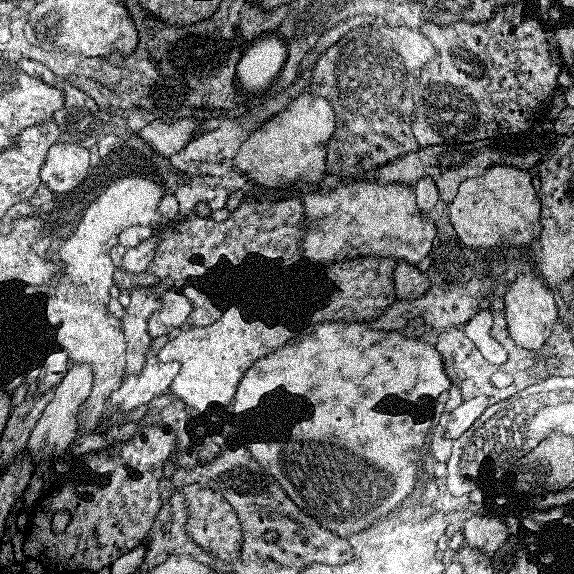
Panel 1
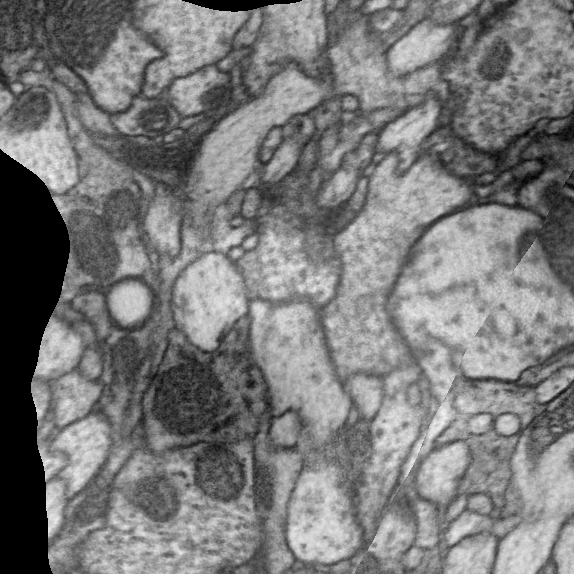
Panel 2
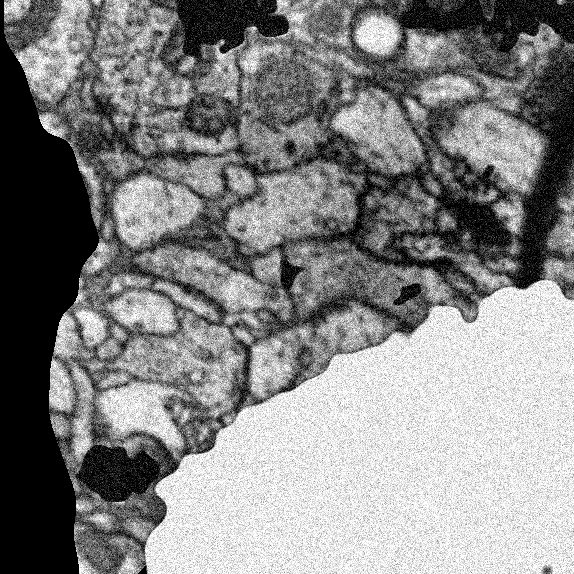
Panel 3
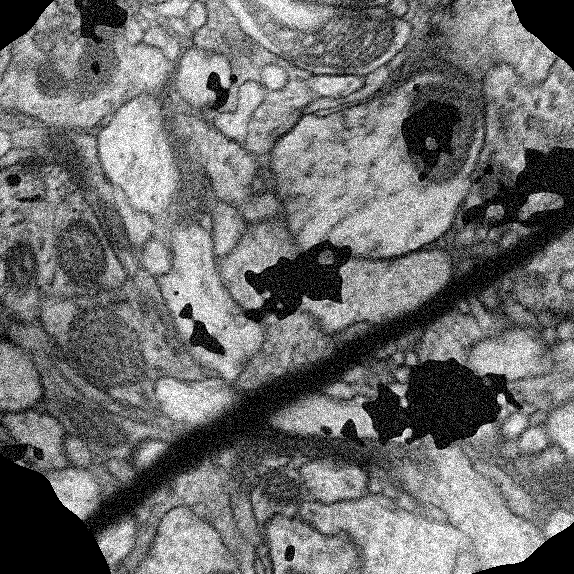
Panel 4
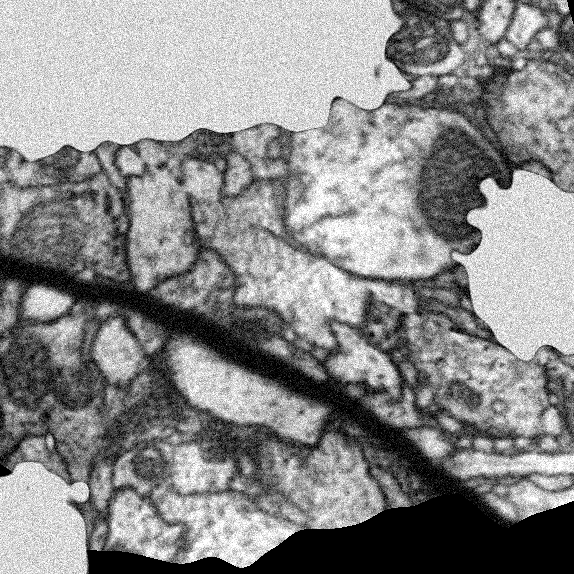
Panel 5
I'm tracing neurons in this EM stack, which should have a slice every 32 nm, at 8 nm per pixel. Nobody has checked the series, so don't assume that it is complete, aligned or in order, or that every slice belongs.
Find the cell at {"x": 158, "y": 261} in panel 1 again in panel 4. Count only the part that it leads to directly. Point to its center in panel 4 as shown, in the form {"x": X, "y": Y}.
{"x": 298, "y": 362}

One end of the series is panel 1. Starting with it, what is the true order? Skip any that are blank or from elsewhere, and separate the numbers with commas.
1, 4, 5, 2, 3

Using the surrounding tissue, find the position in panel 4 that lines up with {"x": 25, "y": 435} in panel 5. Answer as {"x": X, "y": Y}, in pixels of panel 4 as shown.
{"x": 159, "y": 515}

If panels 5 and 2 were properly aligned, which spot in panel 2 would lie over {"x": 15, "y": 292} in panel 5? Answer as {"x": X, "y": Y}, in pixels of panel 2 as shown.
{"x": 107, "y": 322}

